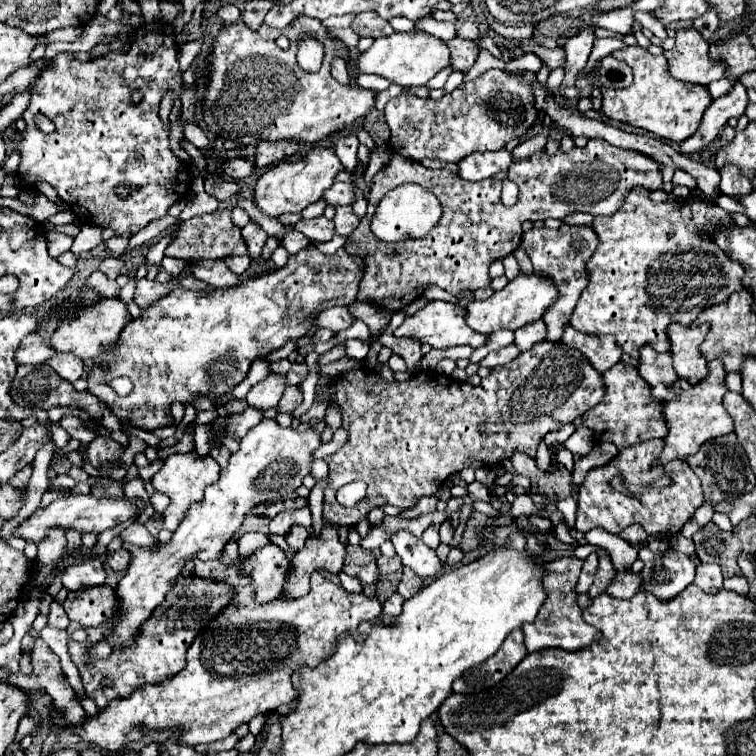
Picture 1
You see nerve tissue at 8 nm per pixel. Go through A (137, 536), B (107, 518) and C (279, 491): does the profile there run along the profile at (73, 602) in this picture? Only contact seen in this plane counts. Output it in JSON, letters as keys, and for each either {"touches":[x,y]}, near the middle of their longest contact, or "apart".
{"A":"apart","B":"apart","C":{"touches":[117,602]}}

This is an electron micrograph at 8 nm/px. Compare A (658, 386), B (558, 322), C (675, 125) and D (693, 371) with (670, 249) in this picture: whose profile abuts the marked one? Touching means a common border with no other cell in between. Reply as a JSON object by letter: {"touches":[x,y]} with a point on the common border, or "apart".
{"A":{"touches":[652,349]},"B":{"touches":[586,270]},"C":"apart","D":{"touches":[667,335]}}

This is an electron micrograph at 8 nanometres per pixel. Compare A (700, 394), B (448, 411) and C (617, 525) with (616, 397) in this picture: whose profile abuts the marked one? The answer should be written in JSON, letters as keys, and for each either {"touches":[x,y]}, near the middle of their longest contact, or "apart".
{"A":{"touches":[664,419]},"B":{"touches":[601,399]},"C":{"touches":[641,441]}}

